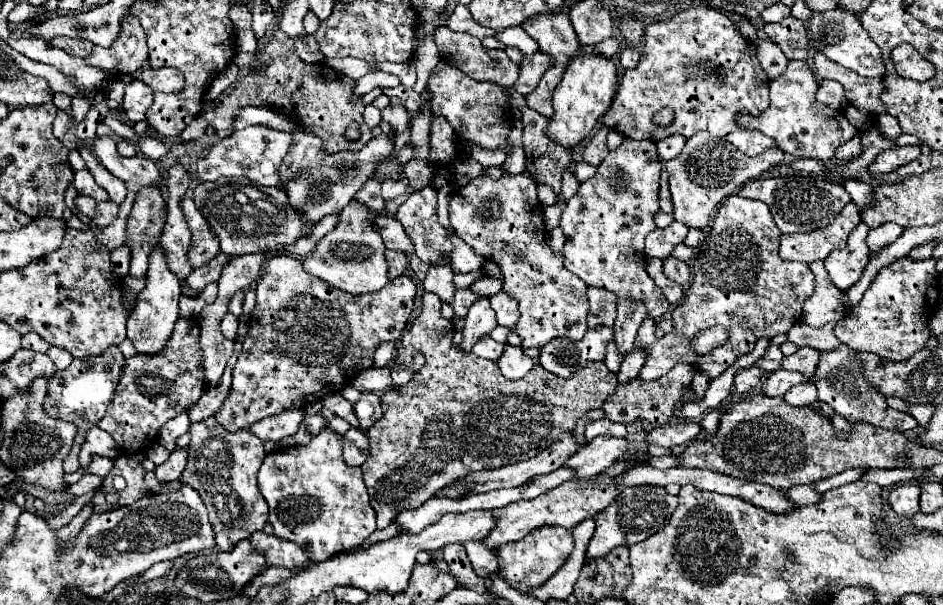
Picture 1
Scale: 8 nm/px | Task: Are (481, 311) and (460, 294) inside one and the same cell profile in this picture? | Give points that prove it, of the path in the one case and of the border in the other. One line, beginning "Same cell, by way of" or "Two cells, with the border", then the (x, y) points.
Two cells, with the border (465, 318), (467, 316), (467, 313), (469, 312), (469, 309), (475, 304), (475, 301), (478, 301), (482, 297)

